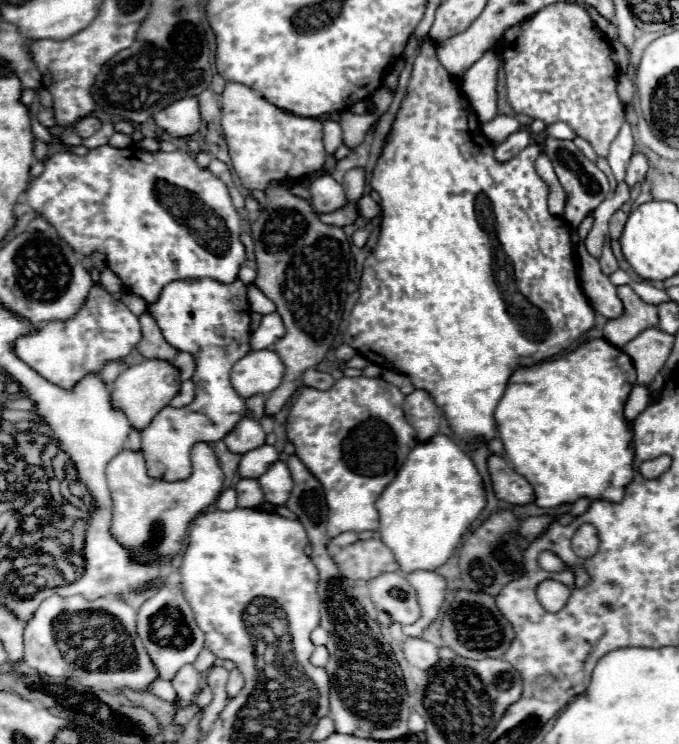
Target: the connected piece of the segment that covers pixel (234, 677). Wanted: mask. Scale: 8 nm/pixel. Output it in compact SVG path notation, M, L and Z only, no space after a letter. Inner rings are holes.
M234 668L234 670L230 672L230 680L228 680L228 686L226 686L228 696L230 696L230 698L234 698L234 696L242 690L242 686L244 686L244 678L242 678L242 674Z

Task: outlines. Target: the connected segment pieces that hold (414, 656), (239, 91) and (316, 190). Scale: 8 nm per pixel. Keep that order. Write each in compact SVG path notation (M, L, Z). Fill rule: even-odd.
M404 638L402 652L412 666L422 668L422 670L432 668L432 664L436 664L436 660L438 660L438 646L434 646L432 642L426 642L422 638Z
M226 84L222 92L222 128L234 170L248 190L266 190L272 180L294 184L324 166L322 122L284 112L244 84Z
M330 174L314 178L314 182L310 184L310 196L314 210L320 214L334 212L344 206L344 188Z

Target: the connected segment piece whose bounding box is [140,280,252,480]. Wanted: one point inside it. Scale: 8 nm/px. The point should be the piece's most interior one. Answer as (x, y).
(211, 320)

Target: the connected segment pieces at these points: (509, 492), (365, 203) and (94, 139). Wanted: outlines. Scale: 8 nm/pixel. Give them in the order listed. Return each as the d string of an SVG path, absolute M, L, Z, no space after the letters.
M490 456L488 460L488 470L492 476L492 484L496 490L496 496L508 504L524 506L536 500L534 488L528 484L528 480L520 474L514 472L514 468L504 462L498 456Z
M364 196L364 200L360 200L360 214L364 218L376 218L380 214L378 202L374 202L370 196Z
M108 122L108 124L104 124L96 134L92 134L90 138L84 138L84 140L82 140L82 146L86 146L86 148L104 146L104 144L108 144L108 140L110 140L112 134L114 134L114 126Z

